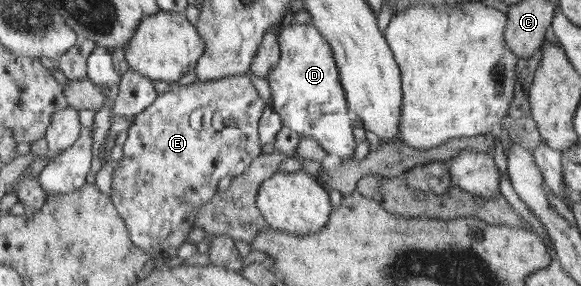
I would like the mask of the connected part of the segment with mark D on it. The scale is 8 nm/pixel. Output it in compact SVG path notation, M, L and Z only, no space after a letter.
M286 24L277 31L281 57L270 71L268 77L271 89L271 105L281 115L283 125L298 132L299 135L312 135L318 144L326 151L344 153L344 156L354 157L358 149L356 129L354 128L353 114L349 109L345 88L342 86L340 71L334 58L332 46L328 44L322 33L312 24Z

